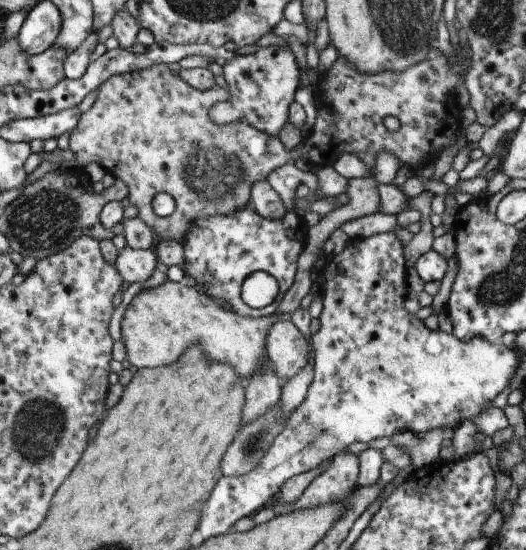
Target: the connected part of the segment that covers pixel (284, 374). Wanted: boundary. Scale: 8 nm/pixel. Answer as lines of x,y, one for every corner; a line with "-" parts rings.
276,321
269,328
265,353
281,386
307,364
307,352
307,340
290,321

